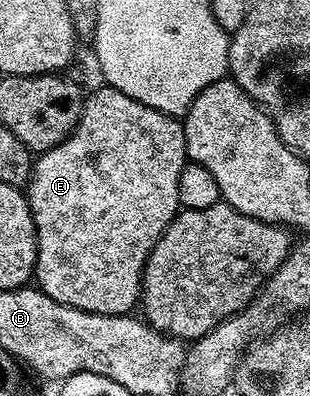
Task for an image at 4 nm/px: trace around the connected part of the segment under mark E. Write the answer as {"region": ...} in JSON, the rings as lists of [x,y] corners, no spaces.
{"region":[[[100,85],[93,95],[89,94],[84,101],[84,108],[80,114],[80,120],[78,125],[72,130],[71,135],[67,139],[61,141],[57,147],[51,147],[49,151],[43,152],[33,162],[32,165],[32,178],[26,187],[26,194],[28,197],[28,204],[32,210],[32,220],[36,226],[36,270],[34,272],[35,282],[38,284],[40,290],[45,291],[45,293],[51,297],[54,301],[58,301],[62,305],[67,307],[73,307],[74,309],[82,309],[83,311],[89,311],[90,313],[98,313],[99,315],[127,315],[133,309],[132,306],[139,304],[142,299],[142,284],[144,282],[144,266],[148,260],[148,254],[154,249],[154,245],[162,237],[162,233],[170,225],[172,218],[181,210],[180,198],[178,197],[178,176],[182,174],[182,169],[186,162],[186,152],[184,149],[184,124],[181,122],[177,116],[168,115],[165,112],[160,112],[158,109],[147,107],[144,104],[140,104],[138,101],[134,100],[132,97],[128,97],[126,93],[122,93],[118,89],[107,85]]]}

